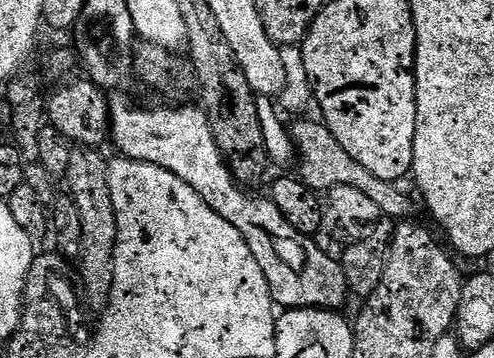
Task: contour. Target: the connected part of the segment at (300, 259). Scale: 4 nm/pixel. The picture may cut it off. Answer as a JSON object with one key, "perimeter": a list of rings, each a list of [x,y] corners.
{"perimeter":[[[114,104],[111,109],[111,141],[117,144],[122,158],[151,163],[171,171],[187,187],[191,187],[219,214],[251,247],[255,263],[263,270],[267,287],[274,302],[282,310],[328,309],[340,310],[347,298],[345,276],[341,274],[340,260],[328,257],[312,236],[297,233],[287,219],[275,207],[268,196],[252,197],[234,181],[215,139],[211,135],[209,121],[196,104],[182,109],[153,109],[144,113],[129,105]]]}

